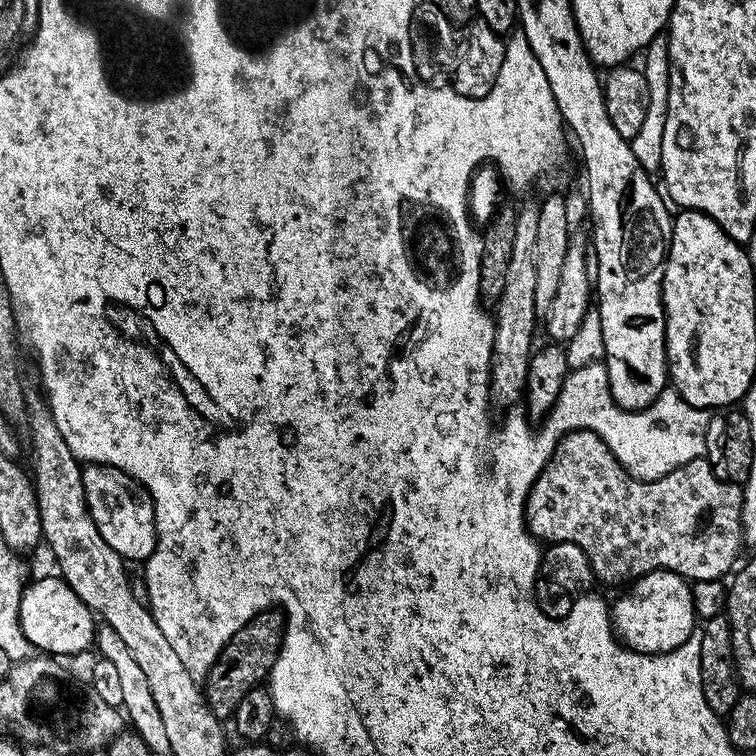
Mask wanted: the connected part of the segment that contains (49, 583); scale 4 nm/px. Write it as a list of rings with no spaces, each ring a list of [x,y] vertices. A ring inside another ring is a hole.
[[[59,575],[44,576],[25,587],[21,594],[20,625],[22,634],[33,649],[53,657],[76,656],[93,647],[98,631],[98,620],[92,609],[74,594],[74,590]]]

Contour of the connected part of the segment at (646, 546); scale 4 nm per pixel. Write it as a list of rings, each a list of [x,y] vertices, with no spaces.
[[[590,430],[567,432],[556,443],[554,454],[534,482],[524,504],[528,532],[548,544],[574,542],[574,546],[582,546],[601,585],[623,585],[637,576],[653,572],[655,568],[676,572],[689,582],[727,577],[733,571],[732,563],[742,549],[744,528],[740,524],[740,515],[744,494],[739,483],[724,478],[719,480],[706,461],[704,458],[691,460],[673,467],[657,480],[639,480],[620,465],[598,434]]]

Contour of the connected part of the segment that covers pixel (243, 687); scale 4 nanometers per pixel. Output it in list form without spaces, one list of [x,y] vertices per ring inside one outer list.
[[[283,611],[260,612],[249,624],[242,626],[242,630],[229,636],[227,646],[220,651],[215,660],[211,661],[209,668],[212,669],[209,670],[208,677],[207,672],[203,677],[202,691],[210,710],[220,721],[227,721],[235,714],[238,702],[242,702],[242,698],[246,698],[246,694],[250,694],[252,688],[265,683],[280,653],[285,623]]]

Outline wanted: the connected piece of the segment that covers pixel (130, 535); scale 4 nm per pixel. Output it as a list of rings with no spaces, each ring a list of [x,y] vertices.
[[[92,462],[83,469],[84,497],[88,503],[90,514],[98,526],[98,534],[106,538],[106,542],[125,562],[132,560],[147,561],[156,549],[156,510],[152,495],[139,483],[137,477],[126,474],[122,468],[116,468],[107,462]]]

